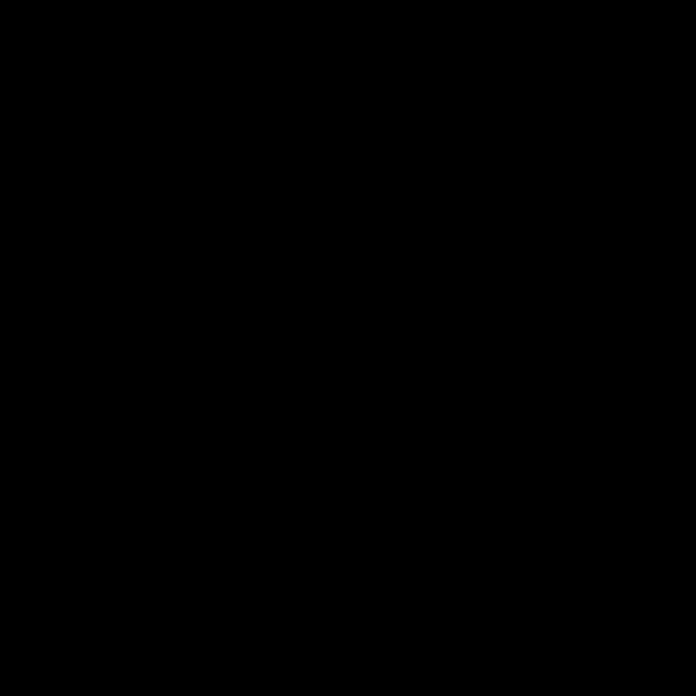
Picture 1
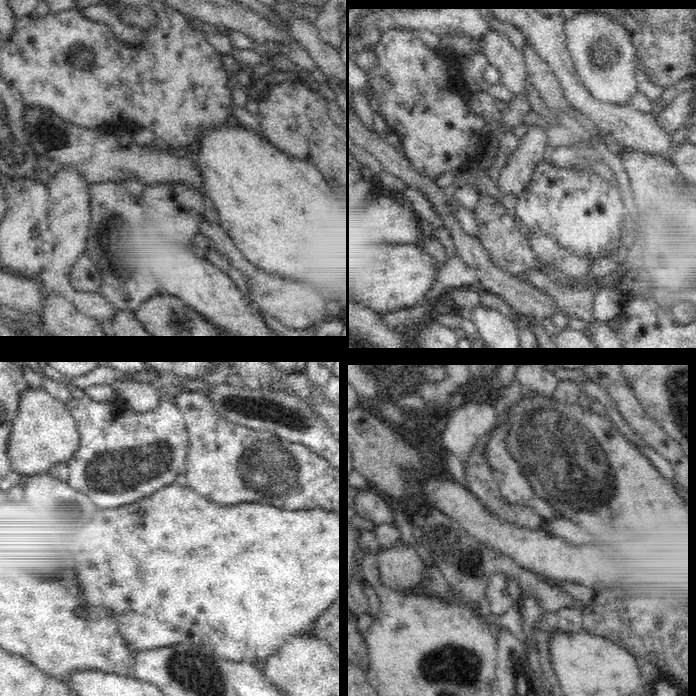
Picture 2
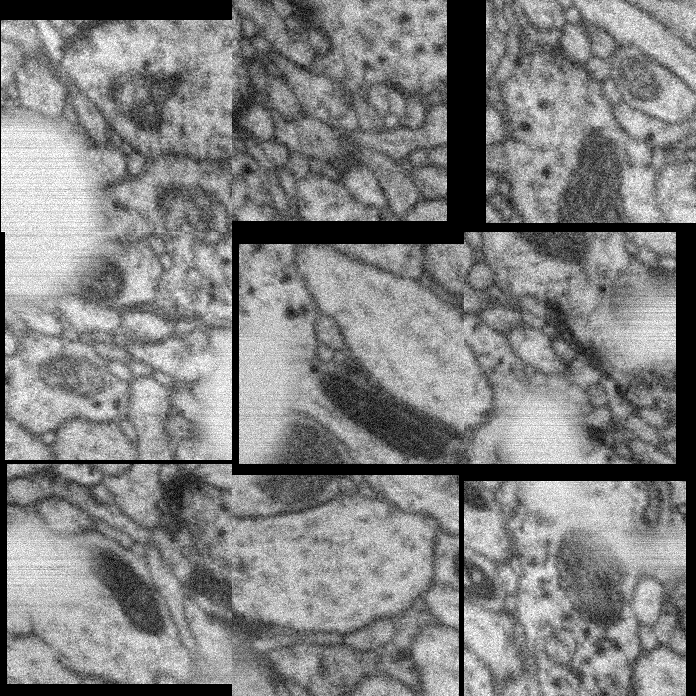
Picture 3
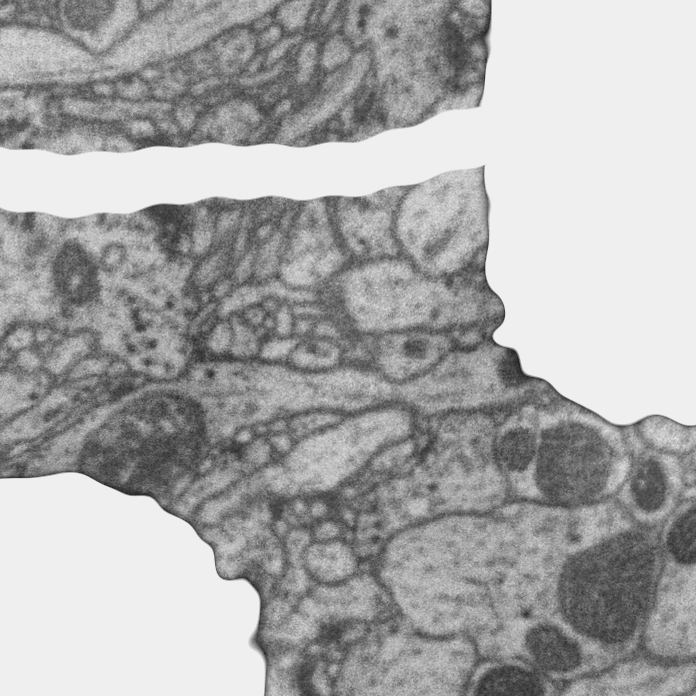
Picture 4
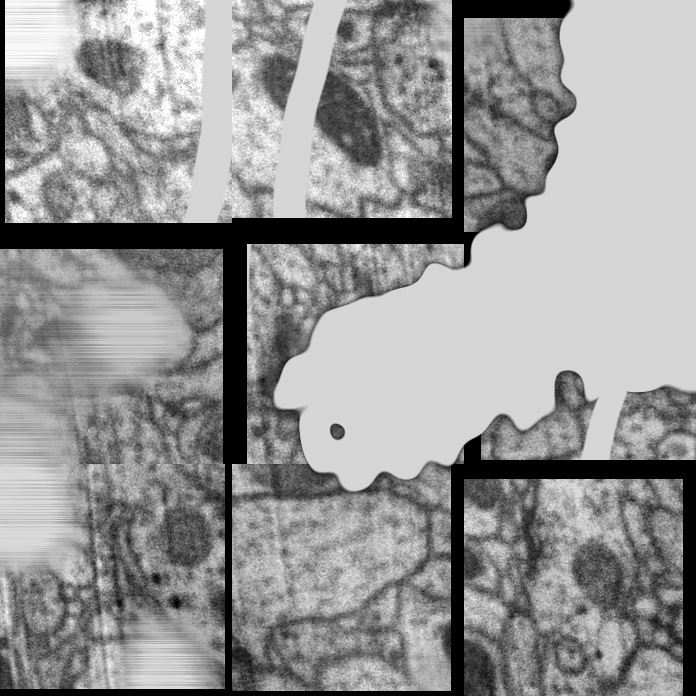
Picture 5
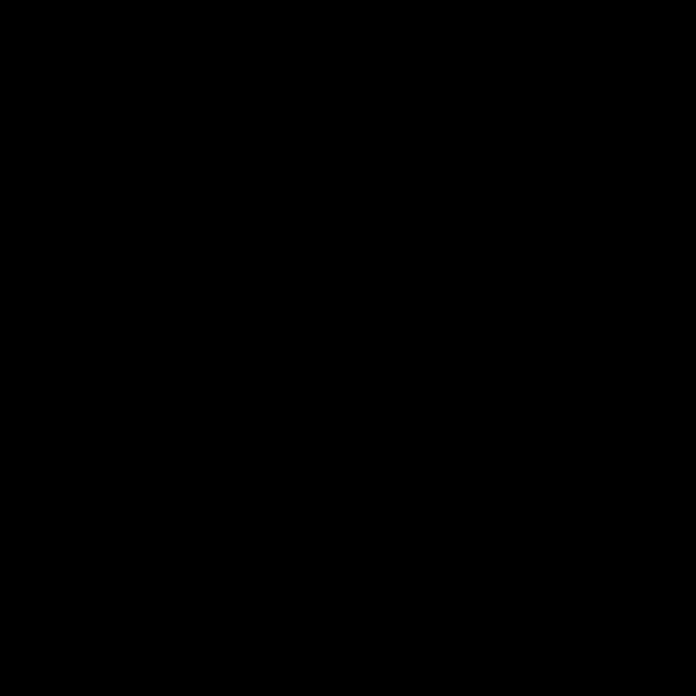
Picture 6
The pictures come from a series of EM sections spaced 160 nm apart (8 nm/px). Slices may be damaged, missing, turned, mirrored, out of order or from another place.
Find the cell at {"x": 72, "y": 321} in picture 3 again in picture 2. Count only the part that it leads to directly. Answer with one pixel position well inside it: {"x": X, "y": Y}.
{"x": 21, "y": 292}

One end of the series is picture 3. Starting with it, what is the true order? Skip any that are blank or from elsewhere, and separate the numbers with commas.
3, 5, 2, 4

